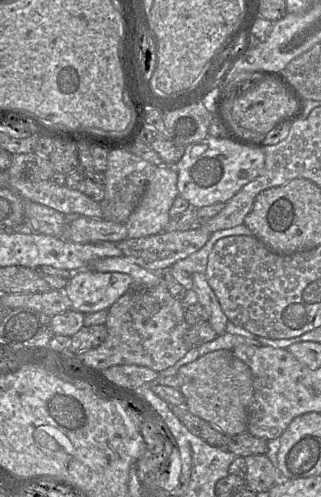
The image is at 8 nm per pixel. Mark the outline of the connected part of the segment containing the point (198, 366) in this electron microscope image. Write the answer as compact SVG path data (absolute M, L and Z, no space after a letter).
M216 350L183 365L177 375L181 379L181 392L187 409L204 419L226 435L247 432L249 408L253 401L252 372L232 350Z

